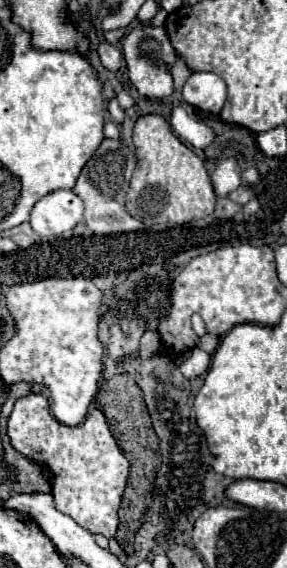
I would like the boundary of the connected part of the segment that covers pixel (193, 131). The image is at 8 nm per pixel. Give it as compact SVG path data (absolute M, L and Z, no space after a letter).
M183 106L173 108L171 128L175 134L193 146L195 150L205 150L215 142L215 132L201 118L190 116Z

